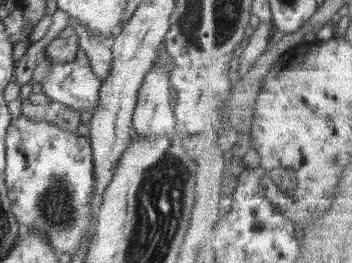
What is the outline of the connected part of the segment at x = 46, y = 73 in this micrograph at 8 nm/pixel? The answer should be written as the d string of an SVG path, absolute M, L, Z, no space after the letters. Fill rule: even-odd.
M39 56L36 64L32 79L41 83L43 93L49 99L75 109L79 117L84 112L96 110L102 81L93 73L90 65L79 65L73 60L52 66L42 56Z

